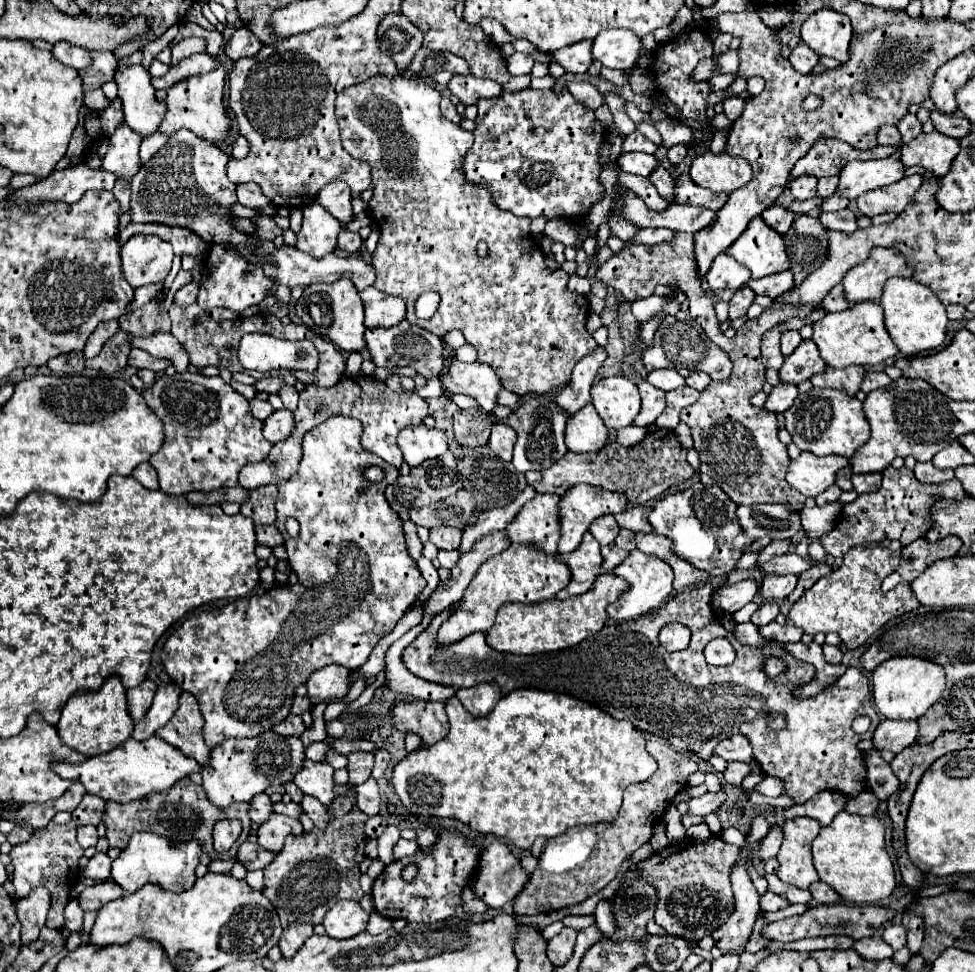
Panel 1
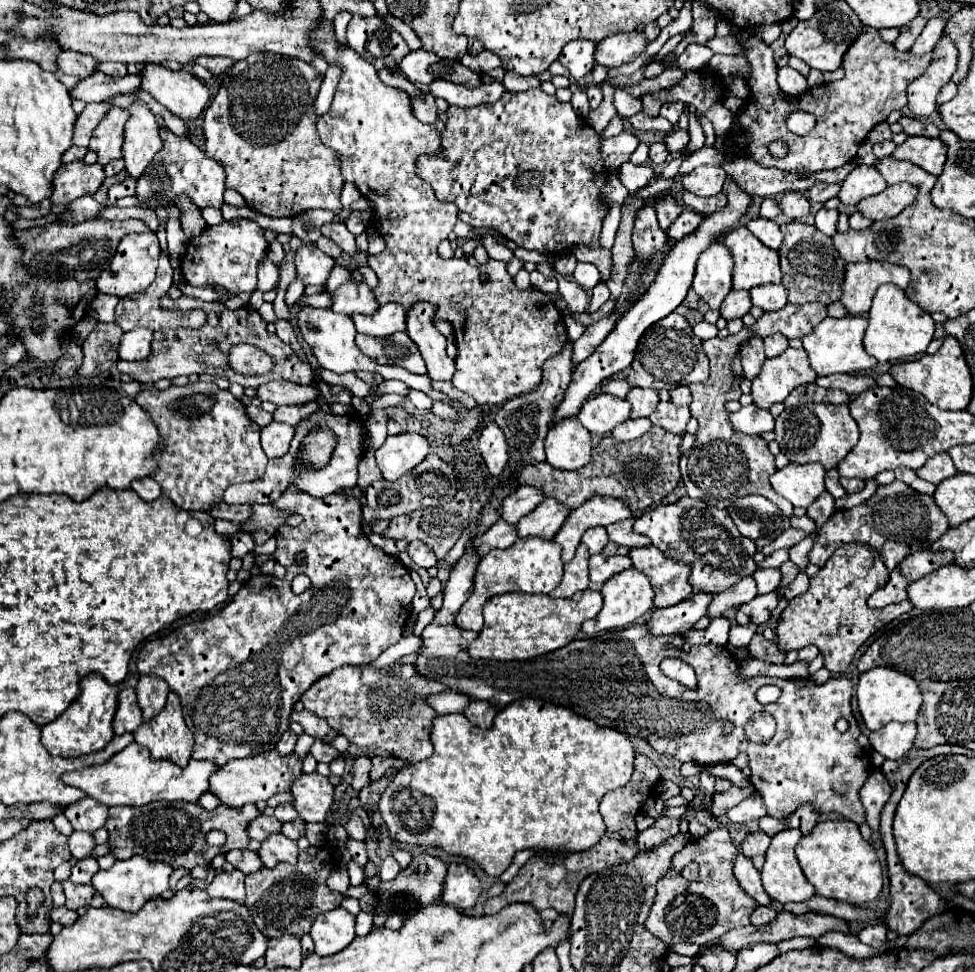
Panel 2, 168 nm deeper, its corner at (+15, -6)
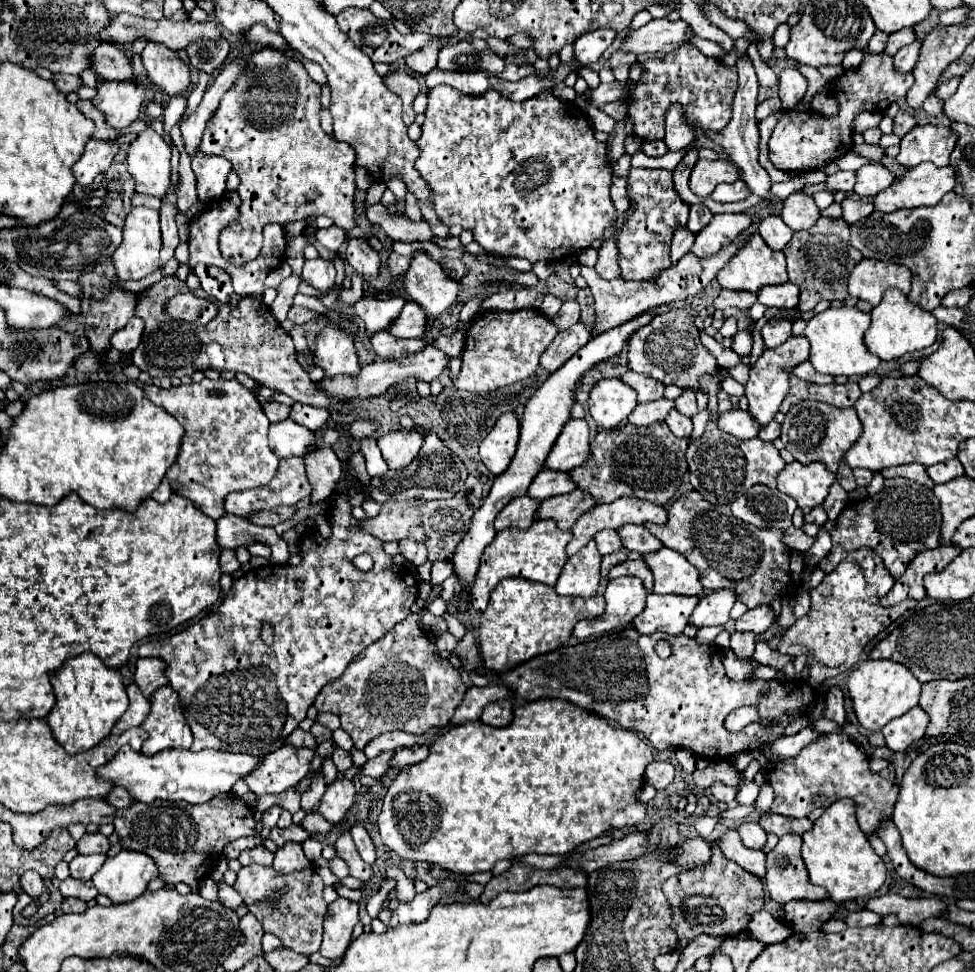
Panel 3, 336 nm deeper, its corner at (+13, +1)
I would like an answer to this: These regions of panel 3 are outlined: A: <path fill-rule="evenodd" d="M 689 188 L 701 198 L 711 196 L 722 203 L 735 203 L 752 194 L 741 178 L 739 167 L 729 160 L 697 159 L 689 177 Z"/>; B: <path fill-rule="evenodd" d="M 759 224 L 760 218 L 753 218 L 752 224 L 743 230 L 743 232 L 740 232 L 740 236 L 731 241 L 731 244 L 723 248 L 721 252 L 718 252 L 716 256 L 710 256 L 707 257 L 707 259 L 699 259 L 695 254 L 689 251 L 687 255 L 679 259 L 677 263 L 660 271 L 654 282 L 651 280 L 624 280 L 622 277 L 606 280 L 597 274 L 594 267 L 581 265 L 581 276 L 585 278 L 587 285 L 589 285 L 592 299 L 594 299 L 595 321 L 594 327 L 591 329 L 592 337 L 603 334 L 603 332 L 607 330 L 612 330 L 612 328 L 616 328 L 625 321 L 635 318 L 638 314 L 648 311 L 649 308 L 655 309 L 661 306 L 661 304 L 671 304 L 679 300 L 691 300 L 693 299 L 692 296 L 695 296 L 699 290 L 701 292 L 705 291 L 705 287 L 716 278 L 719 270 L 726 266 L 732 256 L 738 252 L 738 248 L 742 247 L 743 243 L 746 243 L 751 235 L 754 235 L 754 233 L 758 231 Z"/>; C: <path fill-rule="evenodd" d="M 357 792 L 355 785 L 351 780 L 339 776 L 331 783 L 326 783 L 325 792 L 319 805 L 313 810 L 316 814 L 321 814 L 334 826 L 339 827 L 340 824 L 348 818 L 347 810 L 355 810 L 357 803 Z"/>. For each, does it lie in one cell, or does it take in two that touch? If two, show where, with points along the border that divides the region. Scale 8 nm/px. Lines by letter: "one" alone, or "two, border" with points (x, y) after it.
A: two, border (740, 178), (730, 182), (721, 182), (710, 194)
B: one
C: one

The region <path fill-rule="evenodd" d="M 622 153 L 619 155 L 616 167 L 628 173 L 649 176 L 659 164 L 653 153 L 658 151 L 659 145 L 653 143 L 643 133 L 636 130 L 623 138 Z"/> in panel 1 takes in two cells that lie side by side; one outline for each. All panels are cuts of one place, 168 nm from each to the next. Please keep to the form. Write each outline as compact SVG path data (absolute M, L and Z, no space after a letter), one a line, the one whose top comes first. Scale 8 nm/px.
M636 130L623 138L622 152L642 152L653 154L658 151L659 145L653 143L643 133Z
M622 152L617 159L616 167L628 173L648 178L649 173L652 173L653 169L656 169L658 164L659 161L654 157L654 154Z

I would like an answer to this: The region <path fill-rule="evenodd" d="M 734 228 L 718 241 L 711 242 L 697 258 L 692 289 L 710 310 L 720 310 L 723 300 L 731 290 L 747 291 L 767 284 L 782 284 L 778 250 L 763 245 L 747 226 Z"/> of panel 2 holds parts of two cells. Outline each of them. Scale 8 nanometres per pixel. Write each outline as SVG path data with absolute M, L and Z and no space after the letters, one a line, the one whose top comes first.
M747 226L734 227L722 237L733 257L732 290L753 290L767 284L782 284L778 250L763 245Z
M722 237L702 251L694 273L692 289L705 302L707 309L718 311L732 290L734 261Z

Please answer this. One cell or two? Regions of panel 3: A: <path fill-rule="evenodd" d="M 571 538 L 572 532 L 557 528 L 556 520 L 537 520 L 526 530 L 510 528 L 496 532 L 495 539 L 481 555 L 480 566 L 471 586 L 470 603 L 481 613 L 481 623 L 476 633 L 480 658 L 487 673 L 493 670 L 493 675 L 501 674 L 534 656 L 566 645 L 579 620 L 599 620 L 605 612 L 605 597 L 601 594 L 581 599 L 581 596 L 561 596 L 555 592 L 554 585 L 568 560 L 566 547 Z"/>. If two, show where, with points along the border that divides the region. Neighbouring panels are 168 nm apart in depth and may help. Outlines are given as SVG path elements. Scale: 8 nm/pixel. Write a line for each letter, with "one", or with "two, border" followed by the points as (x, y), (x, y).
A: two, border (553, 587), (524, 577), (505, 577), (490, 592), (482, 613)

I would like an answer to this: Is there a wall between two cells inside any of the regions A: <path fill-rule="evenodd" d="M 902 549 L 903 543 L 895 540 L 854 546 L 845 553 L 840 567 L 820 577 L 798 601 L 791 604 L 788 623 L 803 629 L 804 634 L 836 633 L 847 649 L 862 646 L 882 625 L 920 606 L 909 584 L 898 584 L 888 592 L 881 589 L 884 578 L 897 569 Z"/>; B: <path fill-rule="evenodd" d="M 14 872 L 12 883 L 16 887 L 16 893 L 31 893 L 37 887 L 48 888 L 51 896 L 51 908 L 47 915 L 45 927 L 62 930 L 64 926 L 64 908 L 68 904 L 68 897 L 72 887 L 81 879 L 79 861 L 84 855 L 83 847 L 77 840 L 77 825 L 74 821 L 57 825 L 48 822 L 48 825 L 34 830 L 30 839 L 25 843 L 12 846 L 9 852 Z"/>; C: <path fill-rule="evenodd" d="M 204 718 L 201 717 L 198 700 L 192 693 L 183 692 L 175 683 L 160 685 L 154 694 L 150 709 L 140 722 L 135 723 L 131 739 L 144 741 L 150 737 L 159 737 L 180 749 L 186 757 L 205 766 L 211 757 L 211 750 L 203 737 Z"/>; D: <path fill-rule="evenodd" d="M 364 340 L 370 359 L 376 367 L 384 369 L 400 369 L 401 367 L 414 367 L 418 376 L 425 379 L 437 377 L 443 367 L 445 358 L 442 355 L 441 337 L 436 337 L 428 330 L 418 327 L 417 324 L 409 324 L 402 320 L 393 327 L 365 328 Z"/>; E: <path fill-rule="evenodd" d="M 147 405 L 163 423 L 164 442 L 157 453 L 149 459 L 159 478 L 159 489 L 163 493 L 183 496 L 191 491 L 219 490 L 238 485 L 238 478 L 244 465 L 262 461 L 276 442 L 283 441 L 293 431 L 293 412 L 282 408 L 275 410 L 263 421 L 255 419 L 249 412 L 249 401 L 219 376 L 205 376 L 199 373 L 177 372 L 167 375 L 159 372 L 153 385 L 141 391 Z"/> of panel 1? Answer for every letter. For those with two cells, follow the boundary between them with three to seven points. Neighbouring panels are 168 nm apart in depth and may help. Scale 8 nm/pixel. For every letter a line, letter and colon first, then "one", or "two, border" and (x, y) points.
A: one
B: one
C: two, border (182, 691), (178, 697), (178, 703), (173, 714), (154, 733), (155, 736)
D: one
E: two, border (262, 421), (262, 435), (273, 443)

